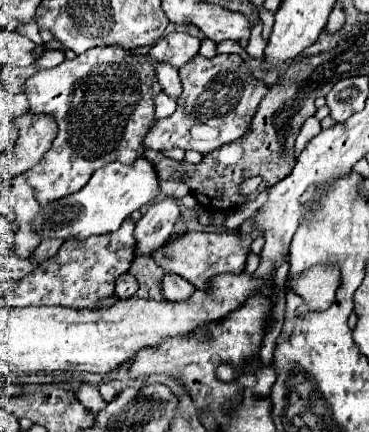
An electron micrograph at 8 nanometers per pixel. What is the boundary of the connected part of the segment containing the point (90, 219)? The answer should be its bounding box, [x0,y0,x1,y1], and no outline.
[34,156,166,238]

